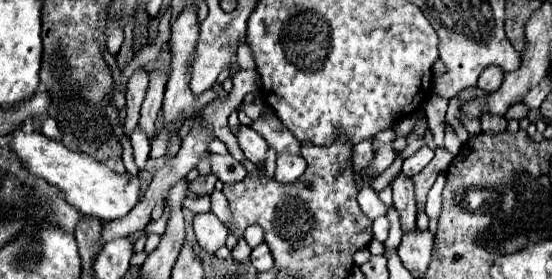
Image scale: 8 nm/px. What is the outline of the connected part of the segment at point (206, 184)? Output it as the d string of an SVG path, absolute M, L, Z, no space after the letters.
M210 173L210 175L198 175L192 183L188 183L188 189L190 189L194 195L198 195L198 197L202 197L202 195L212 195L216 179L218 179L218 177L216 177L214 173Z

